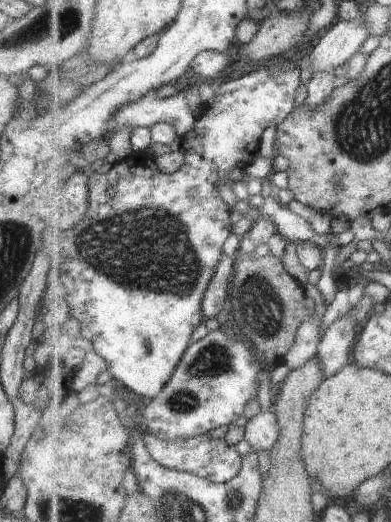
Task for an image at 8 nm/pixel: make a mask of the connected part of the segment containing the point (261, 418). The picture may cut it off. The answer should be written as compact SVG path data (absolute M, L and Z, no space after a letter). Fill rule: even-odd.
M272 408L261 410L246 423L244 429L244 439L256 453L259 453L261 450L270 453L272 447L279 439L280 425L278 417Z

